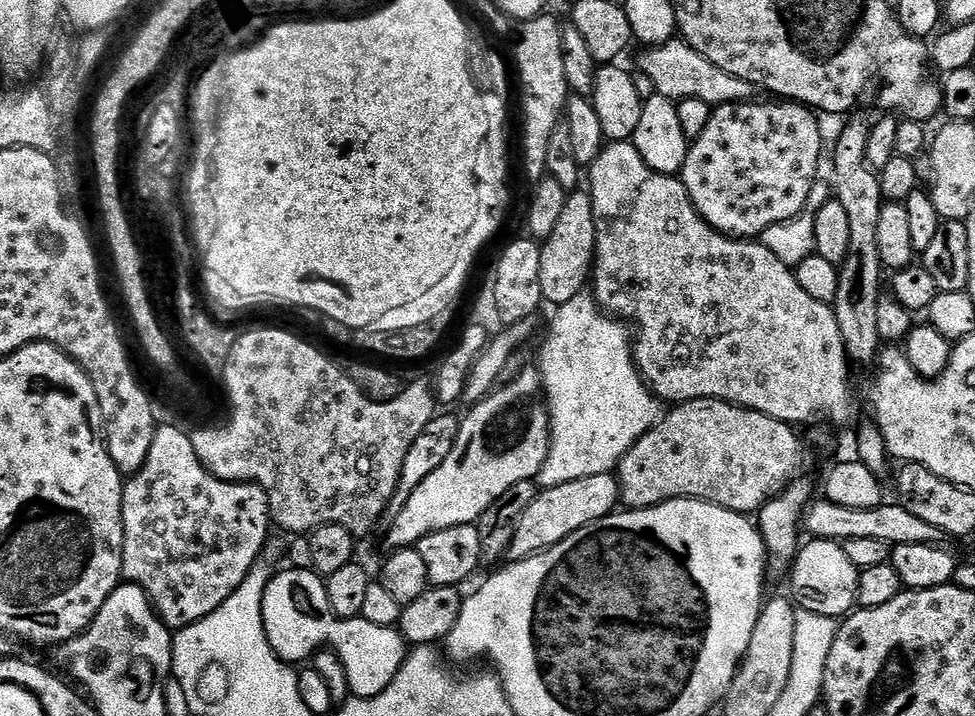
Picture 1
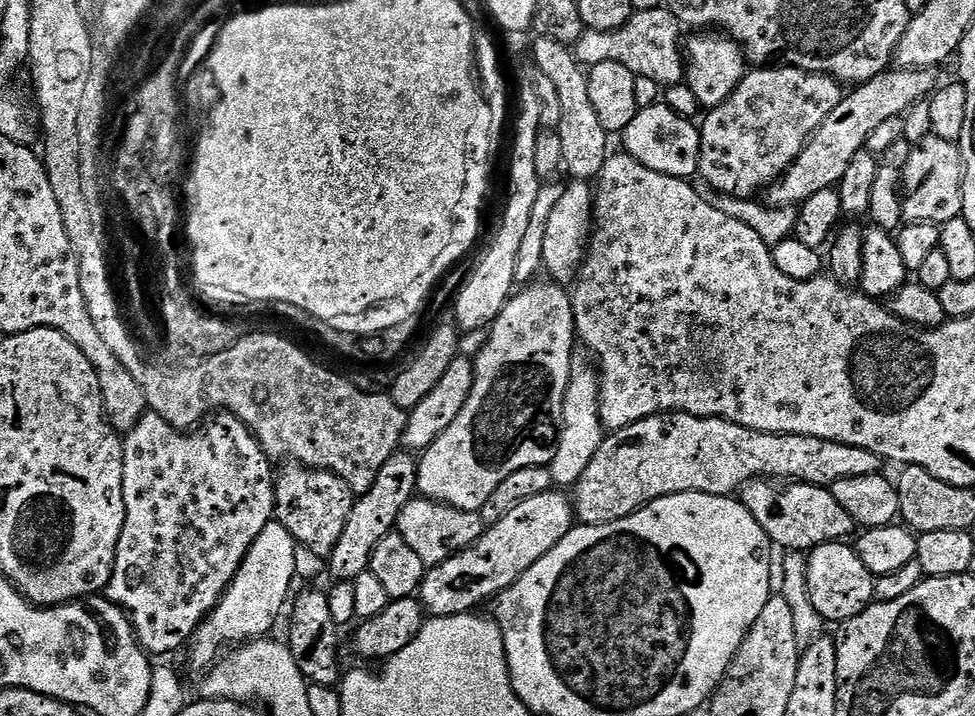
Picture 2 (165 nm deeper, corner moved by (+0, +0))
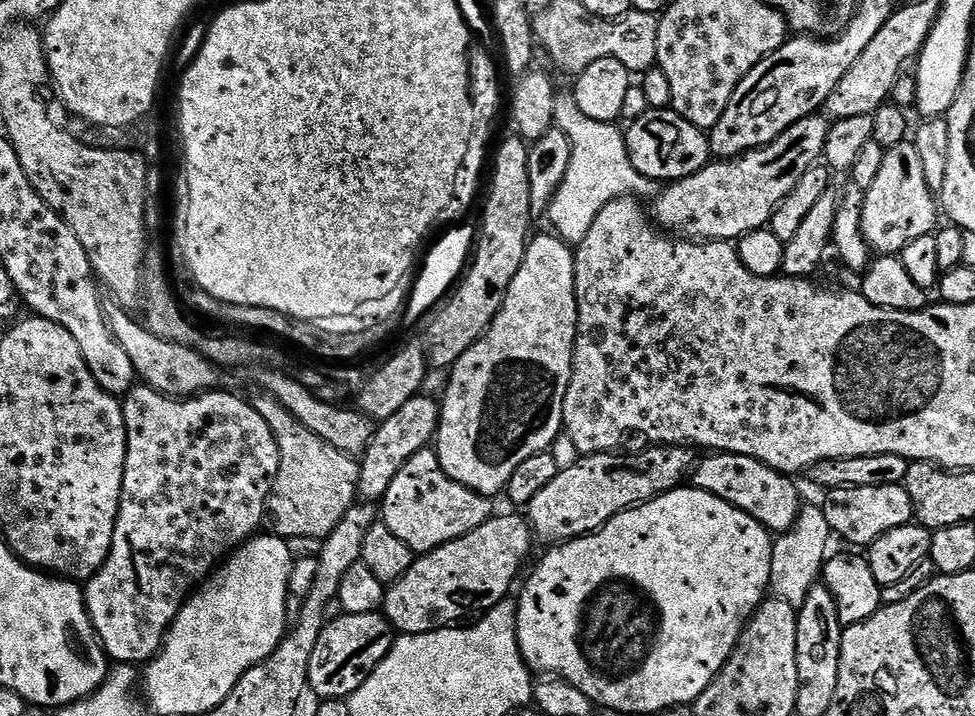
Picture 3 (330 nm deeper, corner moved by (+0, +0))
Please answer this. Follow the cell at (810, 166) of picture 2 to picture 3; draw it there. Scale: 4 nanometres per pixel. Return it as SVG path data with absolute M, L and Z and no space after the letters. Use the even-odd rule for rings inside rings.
M813 114L794 122L794 126L774 138L774 142L770 142L765 148L755 148L752 152L745 152L743 156L720 158L705 164L704 168L693 176L669 183L665 187L668 189L657 198L656 205L650 208L651 219L665 233L675 233L677 237L685 240L739 241L740 237L748 232L765 227L771 221L774 209L788 197L794 186L798 186L798 178L802 178L802 174L806 174L806 170L810 170L823 157L829 127L830 120L827 115Z

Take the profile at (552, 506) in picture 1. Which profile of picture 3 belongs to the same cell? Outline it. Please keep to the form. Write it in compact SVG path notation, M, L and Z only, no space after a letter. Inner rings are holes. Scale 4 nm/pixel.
M493 515L478 530L413 559L410 570L385 591L383 616L397 633L413 636L455 625L471 612L487 612L509 595L532 540L534 533L523 515Z

